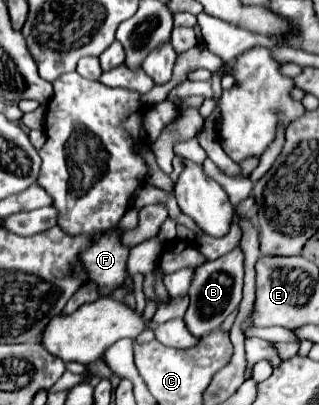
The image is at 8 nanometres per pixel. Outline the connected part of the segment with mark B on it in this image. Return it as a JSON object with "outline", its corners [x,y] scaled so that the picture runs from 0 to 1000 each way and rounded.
{"outline":[[[737,615],[730,625],[687,635],[674,644],[649,644],[643,654],[618,659],[605,679],[605,699],[592,709],[592,763],[580,773],[580,802],[599,817],[605,832],[636,832],[680,812],[712,778],[724,778],[749,748],[755,748],[755,719],[762,719],[762,625],[755,615]]]}

